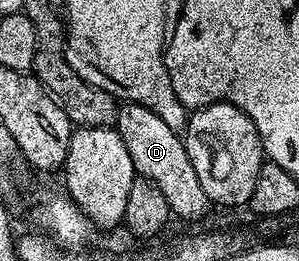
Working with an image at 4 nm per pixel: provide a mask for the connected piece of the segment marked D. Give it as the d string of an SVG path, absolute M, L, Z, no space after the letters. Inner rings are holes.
M133 102L123 103L116 111L114 129L122 136L126 152L130 152L137 175L158 184L162 196L166 196L169 211L175 217L177 214L180 218L200 218L210 209L206 192L202 192L202 184L198 180L198 172L194 172L194 164L190 164L183 137L171 130L159 116L154 116L150 108L142 108L142 104Z

